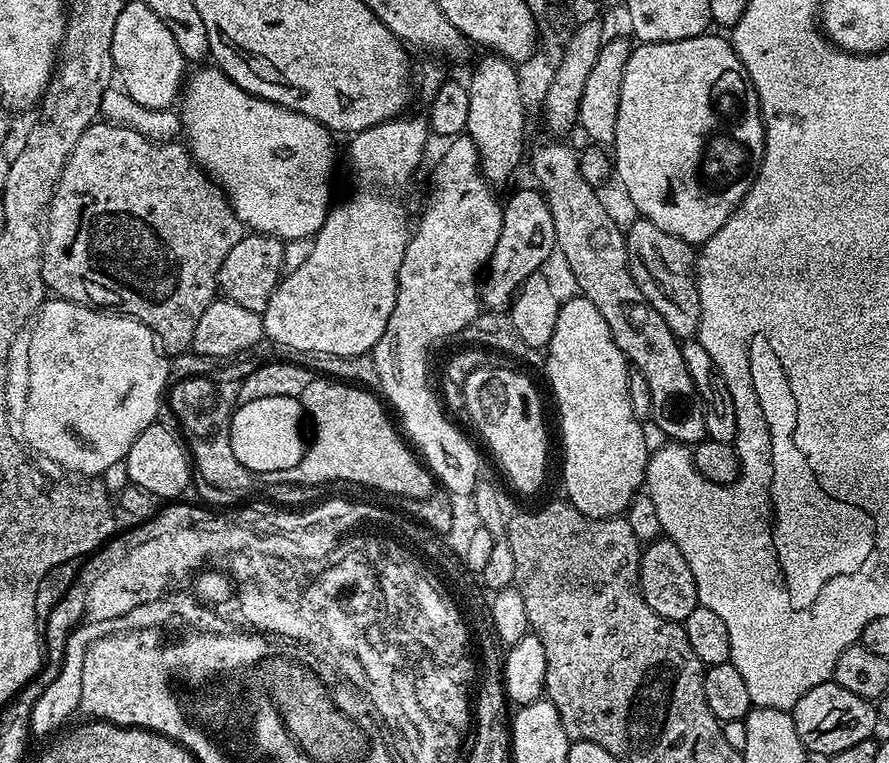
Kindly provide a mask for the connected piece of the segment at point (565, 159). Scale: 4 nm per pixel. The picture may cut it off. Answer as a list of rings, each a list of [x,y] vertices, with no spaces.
[[[552,138],[549,144],[540,144],[536,149],[531,149],[532,176],[537,180],[538,190],[546,198],[546,206],[550,210],[550,218],[554,218],[554,234],[556,246],[570,262],[570,270],[576,279],[576,288],[579,295],[584,296],[594,306],[598,306],[598,314],[606,318],[606,326],[610,326],[610,334],[618,346],[618,350],[627,359],[635,371],[646,378],[646,386],[650,386],[650,402],[652,403],[651,423],[656,423],[660,432],[668,435],[669,441],[677,444],[695,446],[705,439],[704,434],[704,405],[696,395],[694,378],[690,378],[690,370],[686,370],[686,362],[682,362],[681,341],[662,322],[662,314],[646,302],[642,290],[634,282],[628,265],[628,246],[625,233],[614,224],[613,219],[606,214],[601,203],[598,202],[596,189],[582,178],[580,157],[577,149],[572,149],[568,144],[559,144],[559,139]]]

